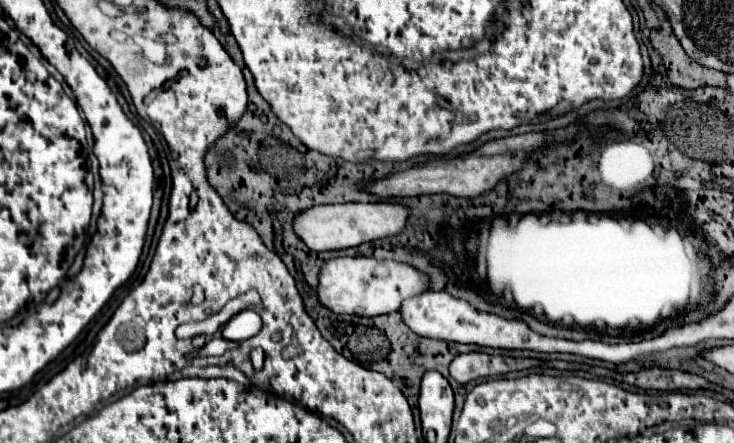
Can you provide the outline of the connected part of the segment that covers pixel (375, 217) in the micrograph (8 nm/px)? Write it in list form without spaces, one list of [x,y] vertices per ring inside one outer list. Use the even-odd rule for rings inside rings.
[[[393,203],[317,205],[295,215],[293,231],[311,251],[337,251],[337,249],[357,247],[361,243],[399,233],[407,221],[407,215],[409,215],[409,209]]]

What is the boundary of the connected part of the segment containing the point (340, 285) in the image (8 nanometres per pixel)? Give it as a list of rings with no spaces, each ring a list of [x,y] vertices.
[[[335,257],[323,263],[319,271],[319,303],[333,313],[377,317],[399,311],[401,301],[427,291],[427,277],[411,265],[397,261],[377,261],[369,257]]]

